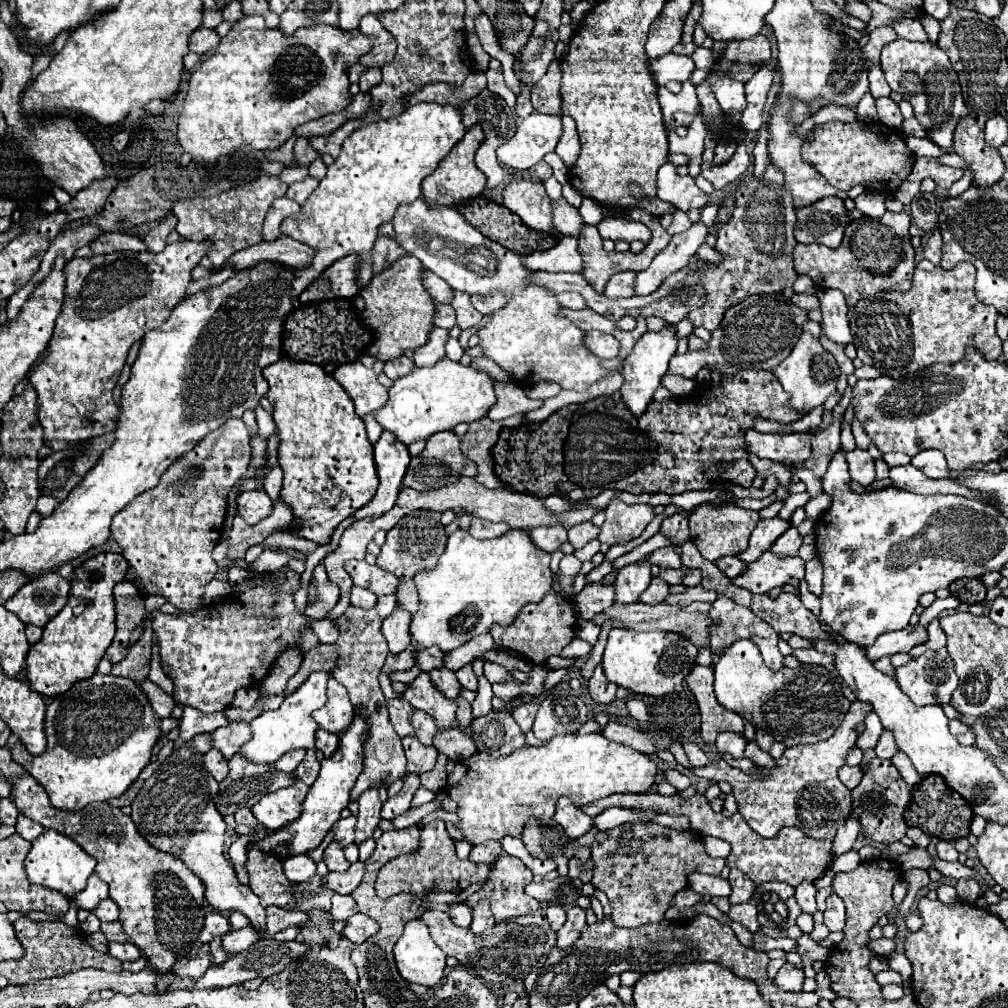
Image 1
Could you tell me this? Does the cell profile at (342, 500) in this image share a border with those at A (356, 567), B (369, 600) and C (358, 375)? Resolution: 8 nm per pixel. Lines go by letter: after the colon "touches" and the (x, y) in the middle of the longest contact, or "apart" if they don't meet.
A: apart
B: apart
C: touches (347, 395)

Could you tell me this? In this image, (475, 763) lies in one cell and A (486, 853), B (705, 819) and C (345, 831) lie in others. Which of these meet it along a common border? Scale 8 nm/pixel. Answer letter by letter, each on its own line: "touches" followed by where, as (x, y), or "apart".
A: touches (486, 841)
B: touches (614, 793)
C: apart

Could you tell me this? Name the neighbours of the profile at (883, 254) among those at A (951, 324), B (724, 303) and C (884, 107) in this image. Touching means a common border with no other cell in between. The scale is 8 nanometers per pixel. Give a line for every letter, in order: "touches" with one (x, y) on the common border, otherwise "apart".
A: touches (889, 290)
B: touches (792, 260)
C: apart

